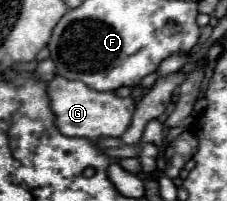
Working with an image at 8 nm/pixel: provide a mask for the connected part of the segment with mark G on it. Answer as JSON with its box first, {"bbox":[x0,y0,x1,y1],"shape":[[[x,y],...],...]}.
{"bbox":[48,75,136,139],"shape":[[[56,75],[48,83],[50,107],[56,113],[56,125],[64,135],[70,137],[86,137],[86,139],[102,139],[102,137],[122,137],[122,133],[130,127],[132,115],[136,109],[136,101],[132,95],[118,97],[116,91],[96,91],[86,83],[76,79],[66,79]]]}

